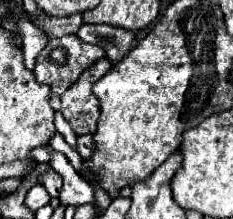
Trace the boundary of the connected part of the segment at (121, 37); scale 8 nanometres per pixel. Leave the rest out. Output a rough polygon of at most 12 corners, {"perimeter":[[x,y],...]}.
{"perimeter":[[83,24],[83,42],[101,46],[113,64],[127,56],[135,32],[107,24]]}

